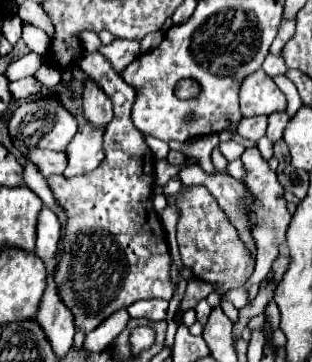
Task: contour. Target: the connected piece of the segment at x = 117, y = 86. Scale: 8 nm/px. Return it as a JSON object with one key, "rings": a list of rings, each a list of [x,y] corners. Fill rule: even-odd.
{"rings":[[[85,53],[79,59],[79,67],[91,75],[91,79],[105,91],[105,95],[113,101],[115,117],[111,125],[107,125],[103,135],[105,159],[101,165],[81,177],[63,179],[61,175],[53,175],[51,189],[63,209],[67,209],[67,237],[65,237],[65,253],[55,273],[55,281],[59,285],[59,295],[65,305],[75,313],[75,325],[89,333],[99,323],[103,323],[117,309],[129,307],[139,299],[171,299],[173,287],[169,281],[169,245],[165,239],[165,231],[159,215],[153,209],[153,183],[155,183],[155,157],[145,143],[145,135],[131,125],[131,105],[135,101],[135,91],[113,71],[109,61],[101,53]]]}

